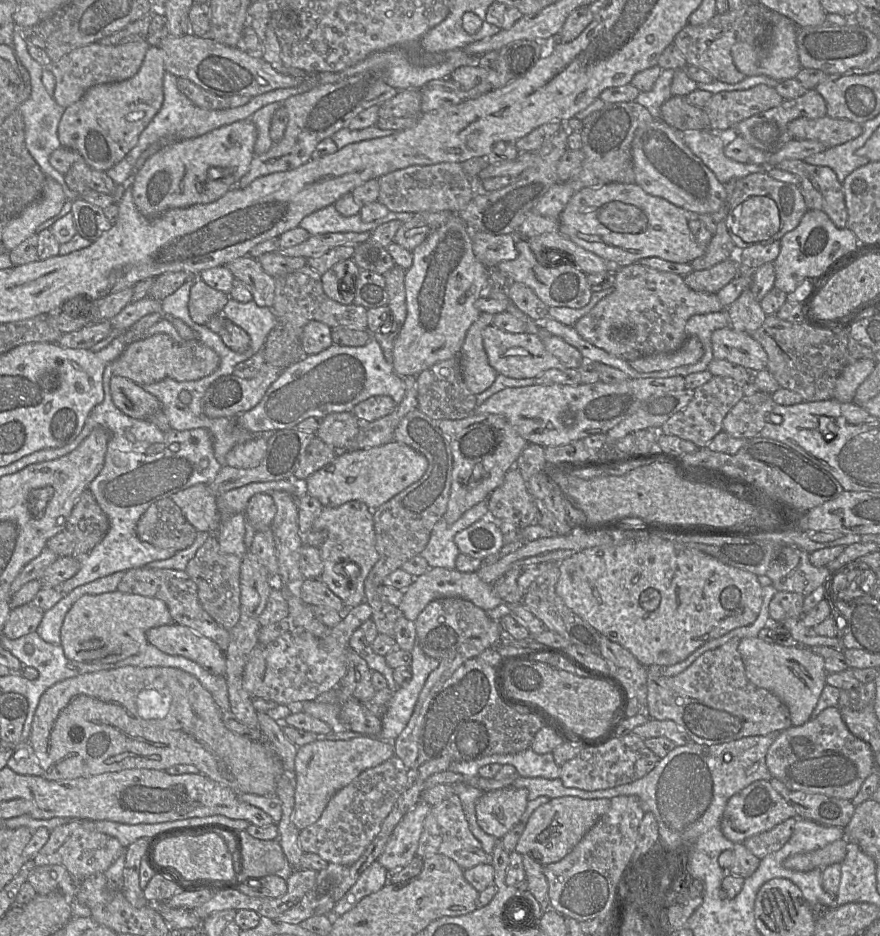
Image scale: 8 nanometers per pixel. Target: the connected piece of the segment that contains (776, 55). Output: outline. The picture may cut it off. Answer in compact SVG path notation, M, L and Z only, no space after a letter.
M772 11L771 31L764 43L740 42L732 47L731 54L736 67L746 77L765 75L777 81L796 78L802 69L796 43L798 29L799 27L792 19Z

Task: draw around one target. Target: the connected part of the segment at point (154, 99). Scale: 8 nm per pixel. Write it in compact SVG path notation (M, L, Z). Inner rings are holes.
M150 45L139 71L133 77L89 88L78 101L64 110L57 131L61 146L81 154L91 169L107 171L113 167L137 144L141 132L160 110L164 99L165 72L164 51L159 46Z

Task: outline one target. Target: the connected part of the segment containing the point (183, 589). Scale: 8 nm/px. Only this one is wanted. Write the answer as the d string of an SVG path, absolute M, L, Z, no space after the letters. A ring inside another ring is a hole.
M139 567L125 571L117 590L162 600L167 605L174 622L187 626L198 634L214 641L226 653L230 642L230 631L218 624L202 607L197 585L183 570L151 569Z

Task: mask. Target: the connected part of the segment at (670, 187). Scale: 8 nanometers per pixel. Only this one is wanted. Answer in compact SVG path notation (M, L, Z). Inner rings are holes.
M662 120L639 127L632 141L635 183L646 193L661 197L688 214L718 211L727 202L727 192L715 174L687 147L680 132Z

